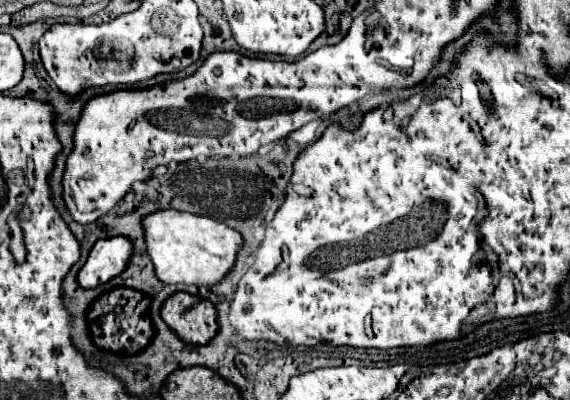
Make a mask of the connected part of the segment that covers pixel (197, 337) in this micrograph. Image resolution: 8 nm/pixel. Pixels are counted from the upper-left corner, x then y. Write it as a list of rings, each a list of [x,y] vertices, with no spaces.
[[[175,292],[165,300],[161,318],[187,344],[207,344],[217,334],[215,306],[187,292]]]

